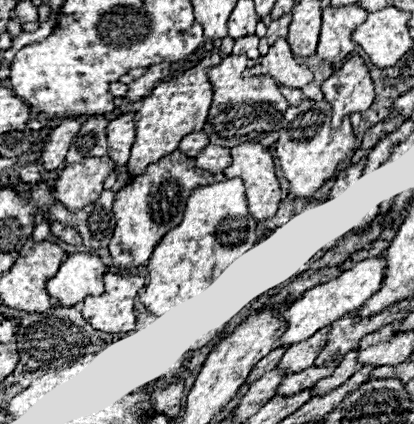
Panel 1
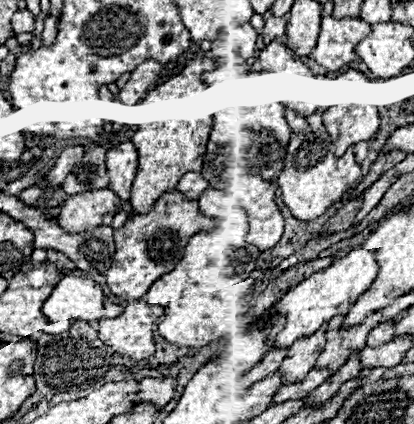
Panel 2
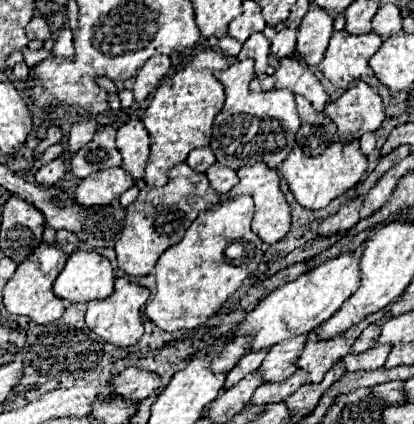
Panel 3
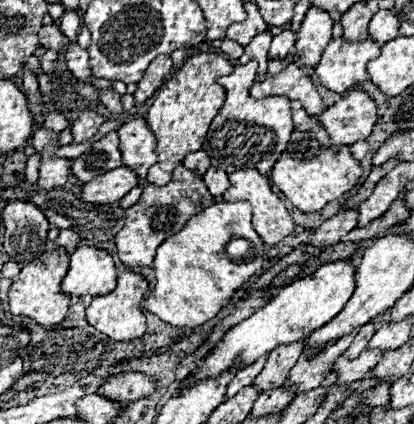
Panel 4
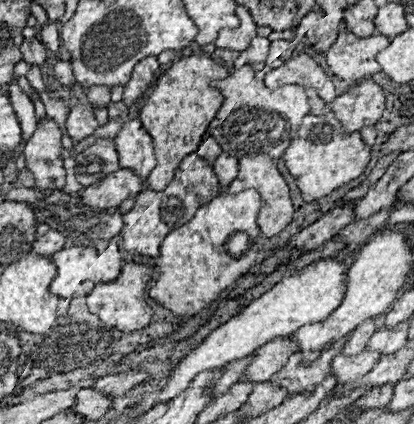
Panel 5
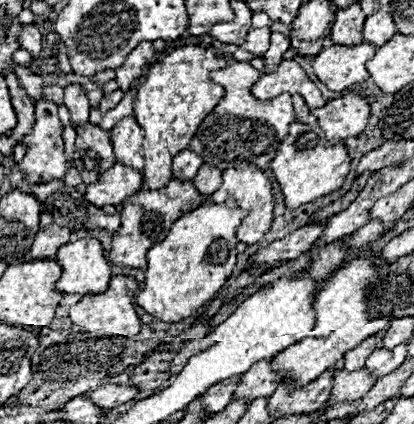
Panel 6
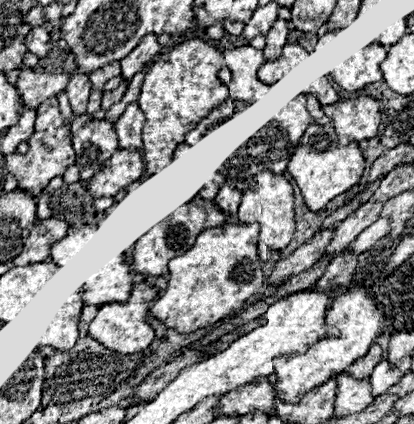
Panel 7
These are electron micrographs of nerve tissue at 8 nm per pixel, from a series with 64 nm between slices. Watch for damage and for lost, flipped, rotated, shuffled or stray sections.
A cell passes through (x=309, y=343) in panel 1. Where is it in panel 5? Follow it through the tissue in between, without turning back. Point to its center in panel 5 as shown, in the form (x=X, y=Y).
(x=271, y=358)

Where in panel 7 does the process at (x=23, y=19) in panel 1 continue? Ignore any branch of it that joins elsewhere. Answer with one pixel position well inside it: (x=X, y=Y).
(x=38, y=42)

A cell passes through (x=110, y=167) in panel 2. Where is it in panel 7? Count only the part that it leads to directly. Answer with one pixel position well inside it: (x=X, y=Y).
(x=129, y=129)

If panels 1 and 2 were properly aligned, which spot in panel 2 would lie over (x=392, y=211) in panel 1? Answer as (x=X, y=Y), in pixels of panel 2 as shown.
(x=377, y=207)

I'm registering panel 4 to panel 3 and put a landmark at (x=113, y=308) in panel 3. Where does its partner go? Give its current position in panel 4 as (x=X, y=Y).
(x=115, y=305)

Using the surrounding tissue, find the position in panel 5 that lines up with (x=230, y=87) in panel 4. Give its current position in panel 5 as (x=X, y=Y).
(x=225, y=90)

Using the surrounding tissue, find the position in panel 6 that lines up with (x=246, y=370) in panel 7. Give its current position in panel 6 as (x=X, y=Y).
(x=245, y=361)

